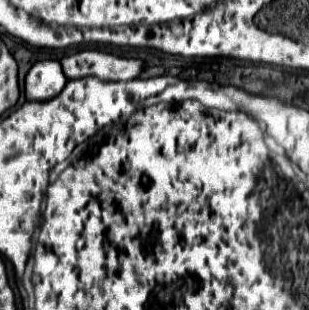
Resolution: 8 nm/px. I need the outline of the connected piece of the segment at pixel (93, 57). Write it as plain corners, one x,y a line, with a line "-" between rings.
81,50
61,60
63,74
69,80
97,76
101,80
133,80
139,76
143,62
135,58
119,58
103,50

